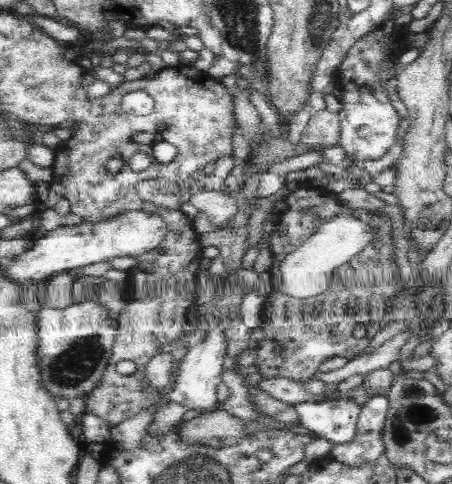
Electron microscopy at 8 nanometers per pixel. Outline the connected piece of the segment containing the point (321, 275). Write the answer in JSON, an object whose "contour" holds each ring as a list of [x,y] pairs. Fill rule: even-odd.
{"contour":[[[338,213],[318,227],[314,236],[284,257],[283,262],[280,263],[282,284],[279,289],[290,297],[300,299],[317,296],[322,291],[326,291],[330,273],[358,255],[358,252],[361,252],[368,242],[372,243],[374,239],[376,239],[376,229],[368,228],[366,223],[348,213]]]}

